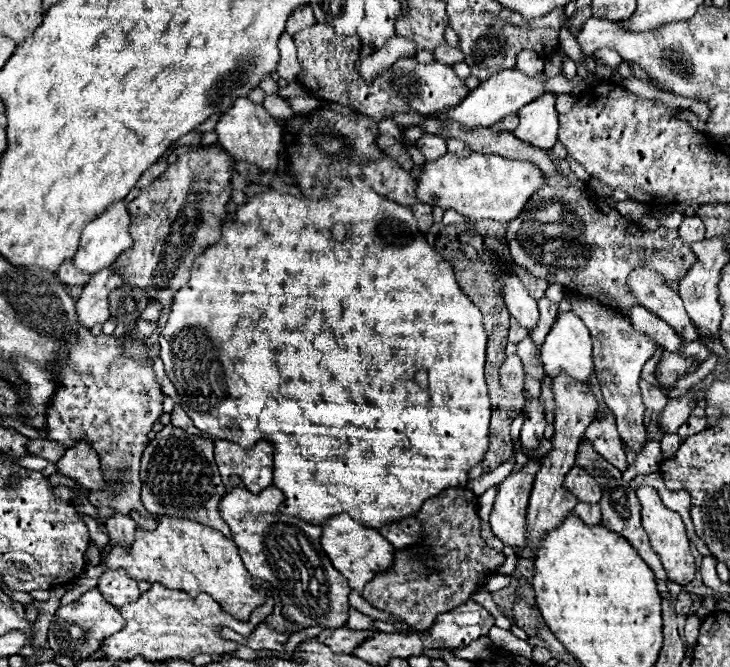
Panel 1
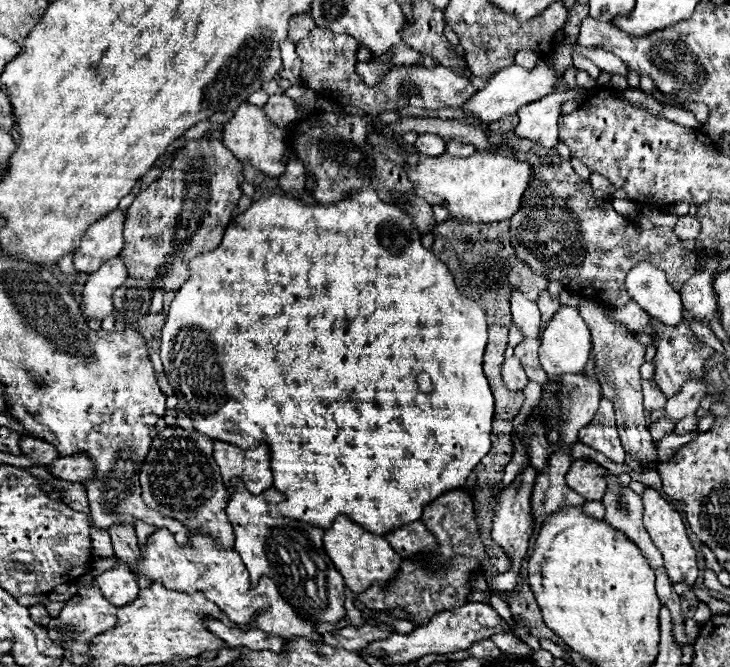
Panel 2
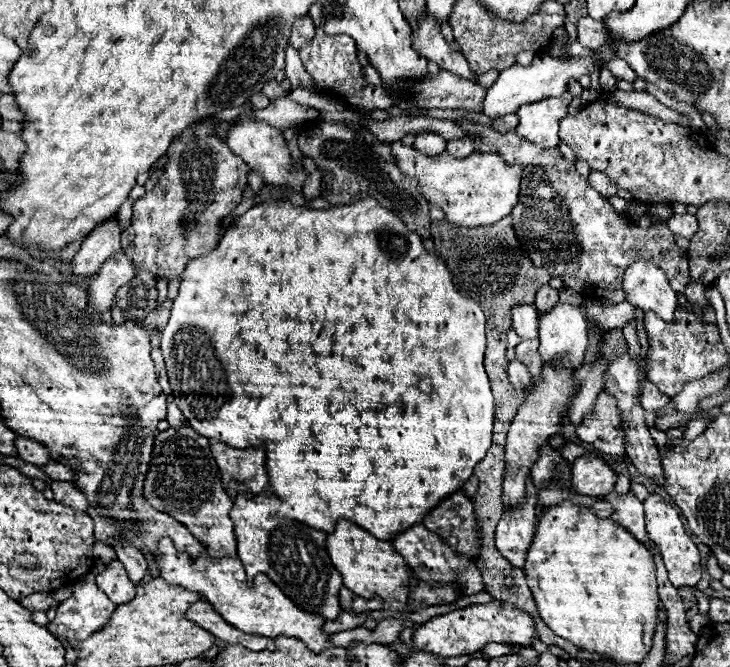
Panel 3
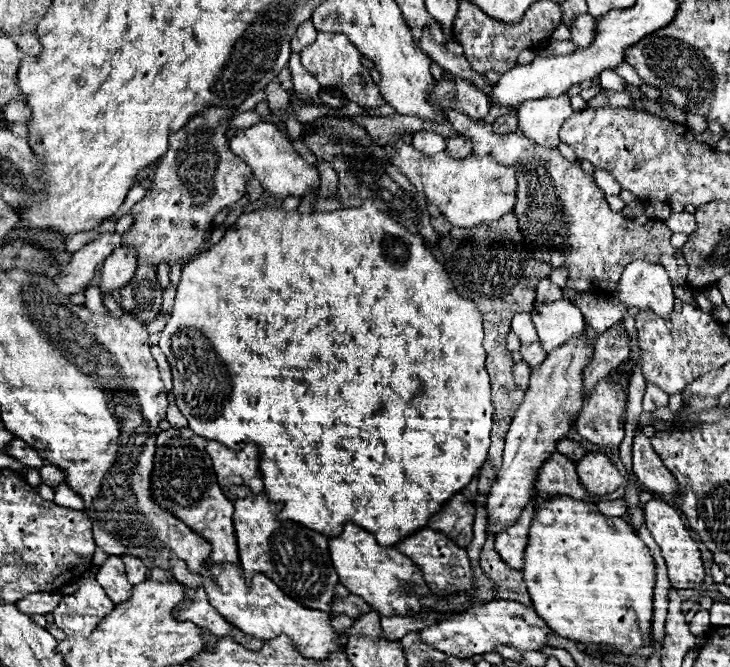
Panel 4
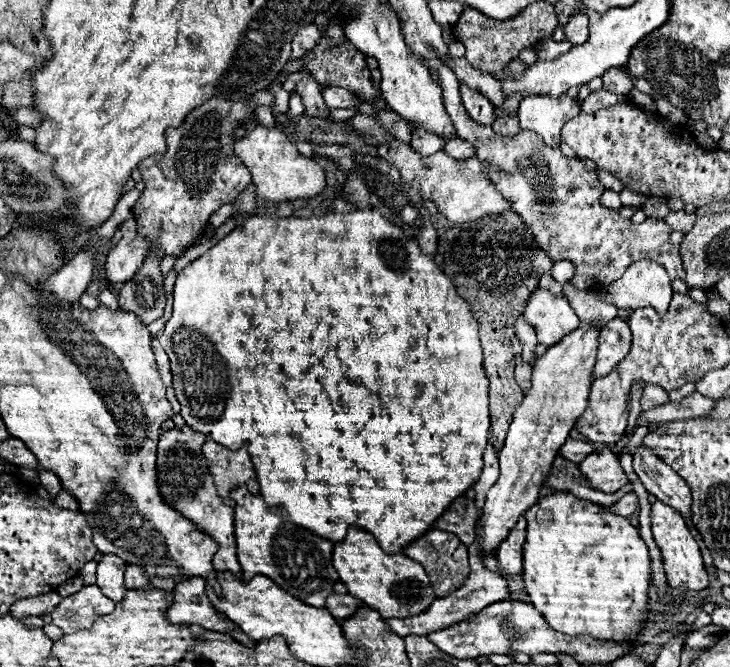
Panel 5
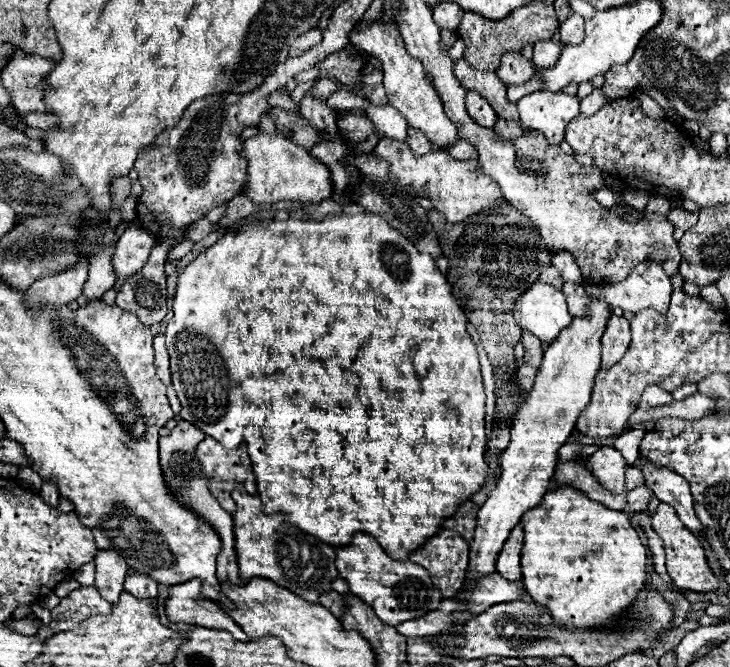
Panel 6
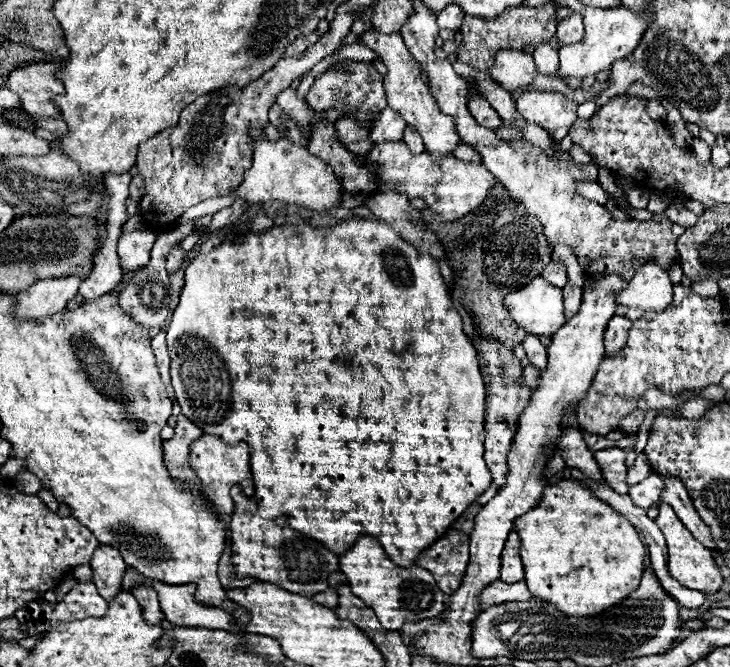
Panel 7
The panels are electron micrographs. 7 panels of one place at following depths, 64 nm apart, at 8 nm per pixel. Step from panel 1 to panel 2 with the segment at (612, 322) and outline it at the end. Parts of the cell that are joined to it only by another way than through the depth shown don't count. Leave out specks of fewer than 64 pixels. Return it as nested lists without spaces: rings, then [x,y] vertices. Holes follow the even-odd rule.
[[[582,298],[578,304],[578,312],[588,324],[592,332],[592,352],[594,352],[594,370],[596,378],[602,386],[602,396],[608,398],[616,408],[616,426],[624,444],[624,450],[634,456],[638,462],[656,462],[656,450],[652,446],[652,438],[644,420],[644,406],[642,406],[642,389],[640,367],[644,364],[646,346],[638,342],[636,334],[630,332],[626,326],[612,322],[608,318],[608,310],[600,308],[594,300]]]

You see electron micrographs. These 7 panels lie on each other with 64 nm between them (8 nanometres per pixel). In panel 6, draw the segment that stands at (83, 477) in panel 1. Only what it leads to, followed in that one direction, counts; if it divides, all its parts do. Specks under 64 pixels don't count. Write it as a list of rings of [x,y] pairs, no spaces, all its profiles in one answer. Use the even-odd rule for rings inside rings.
[[[44,482],[42,488],[40,488],[40,496],[44,498],[46,504],[50,506],[56,506],[58,504],[58,498],[60,498],[60,492],[58,492],[58,486],[54,482]]]

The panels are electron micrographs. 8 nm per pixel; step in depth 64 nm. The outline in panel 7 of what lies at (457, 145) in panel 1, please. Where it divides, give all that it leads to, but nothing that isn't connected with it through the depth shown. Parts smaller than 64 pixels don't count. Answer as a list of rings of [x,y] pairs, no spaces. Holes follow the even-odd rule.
[[[458,144],[452,150],[452,156],[462,160],[462,162],[480,162],[480,154],[472,146],[468,146],[468,144]]]

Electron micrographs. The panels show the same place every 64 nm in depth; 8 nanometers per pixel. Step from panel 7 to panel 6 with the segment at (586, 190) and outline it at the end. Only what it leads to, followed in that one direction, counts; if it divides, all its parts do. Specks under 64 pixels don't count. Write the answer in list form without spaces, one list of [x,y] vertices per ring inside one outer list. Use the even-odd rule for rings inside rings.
[[[600,188],[600,190],[596,190],[594,194],[596,194],[596,200],[598,200],[602,206],[606,206],[606,208],[614,208],[614,206],[618,204],[618,194],[612,192],[612,190],[608,190],[608,188]]]

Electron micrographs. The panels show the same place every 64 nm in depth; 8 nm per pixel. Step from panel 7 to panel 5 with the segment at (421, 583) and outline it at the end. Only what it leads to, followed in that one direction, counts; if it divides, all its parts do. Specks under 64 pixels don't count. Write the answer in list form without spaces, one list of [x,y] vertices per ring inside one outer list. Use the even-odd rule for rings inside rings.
[[[356,526],[348,528],[348,534],[346,534],[344,542],[336,542],[334,544],[334,568],[336,568],[338,576],[340,576],[340,580],[346,584],[348,594],[360,598],[372,610],[378,610],[382,618],[408,618],[408,616],[416,616],[416,614],[424,612],[438,598],[434,594],[434,588],[428,582],[426,570],[418,562],[410,560],[404,554],[386,554],[378,546],[378,542],[374,540],[372,534],[360,530]]]

